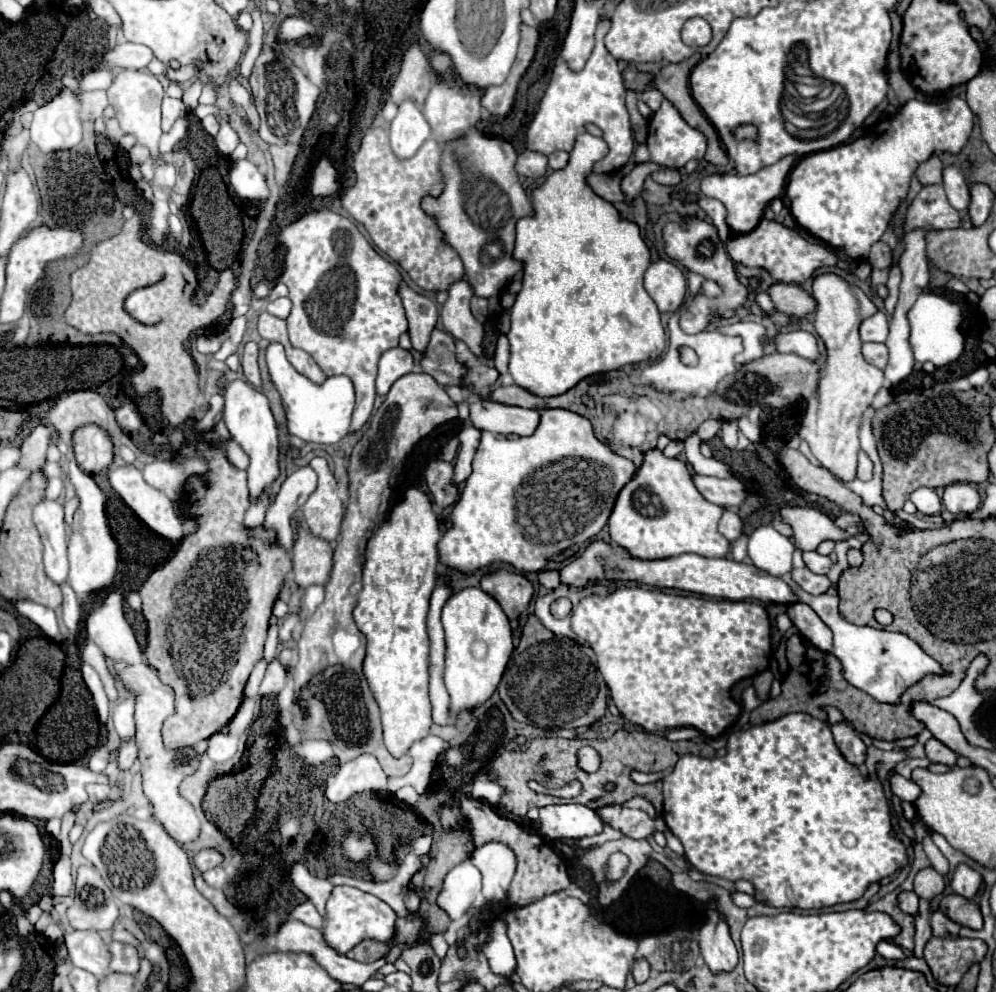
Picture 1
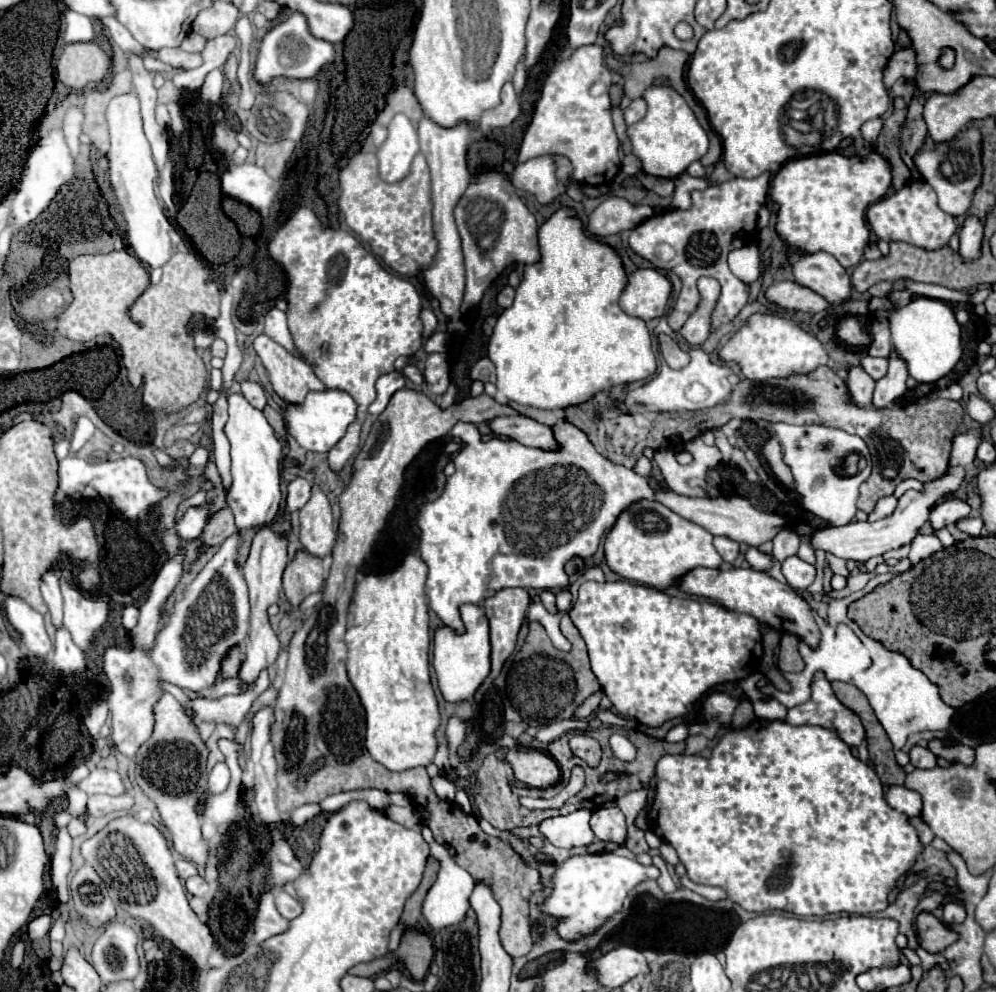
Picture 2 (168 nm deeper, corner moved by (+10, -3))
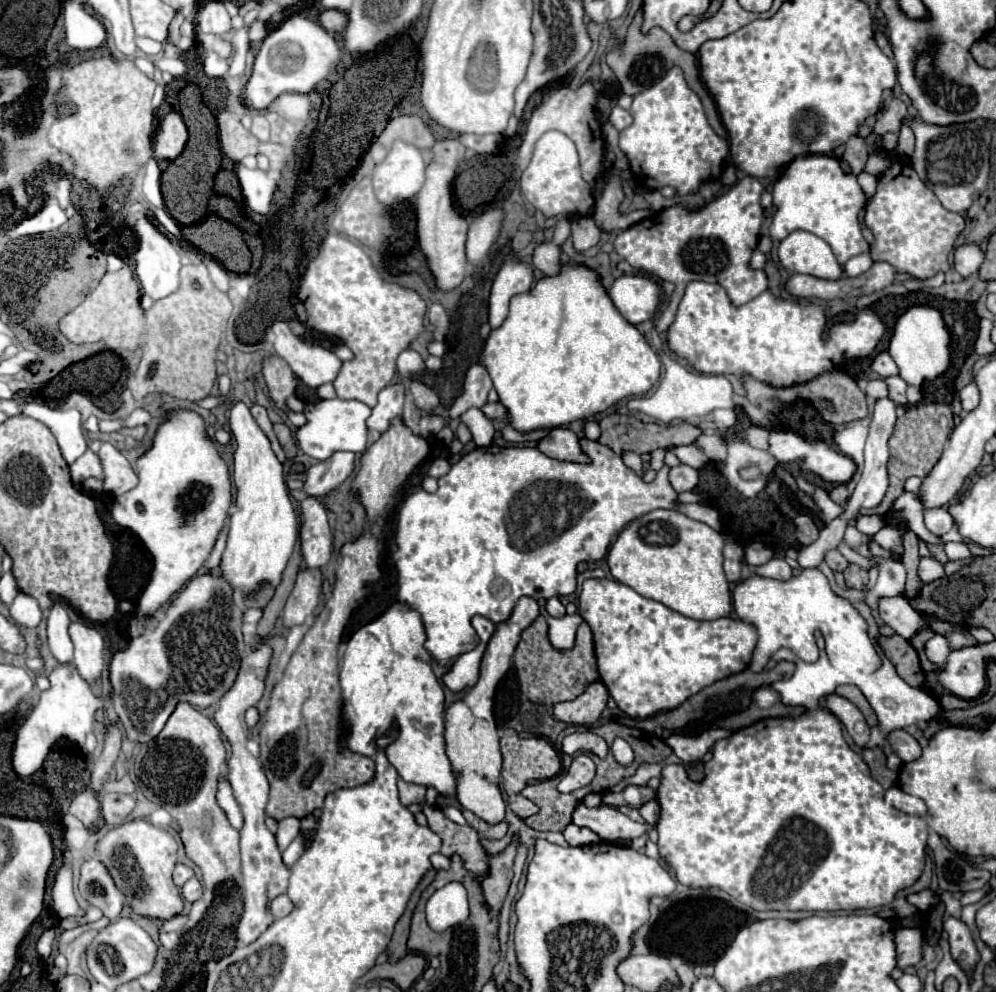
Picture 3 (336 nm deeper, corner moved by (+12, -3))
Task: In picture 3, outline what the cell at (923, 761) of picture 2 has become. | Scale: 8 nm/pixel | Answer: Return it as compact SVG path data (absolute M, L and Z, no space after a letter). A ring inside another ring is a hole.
M895 731L889 735L889 741L895 749L895 753L901 757L903 763L917 761L921 757L921 745L907 733L907 731Z

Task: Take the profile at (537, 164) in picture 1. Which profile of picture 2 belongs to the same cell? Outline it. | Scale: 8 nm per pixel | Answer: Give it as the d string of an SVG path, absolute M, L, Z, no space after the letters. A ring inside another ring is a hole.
M555 155L535 157L533 161L517 165L511 175L511 183L515 189L535 195L541 205L551 205L569 187L569 183L563 183L557 177Z

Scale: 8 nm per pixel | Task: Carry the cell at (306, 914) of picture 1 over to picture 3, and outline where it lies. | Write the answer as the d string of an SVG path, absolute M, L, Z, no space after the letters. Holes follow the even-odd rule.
M279 895L271 901L271 913L275 917L285 917L293 911L293 901L287 897L287 895Z

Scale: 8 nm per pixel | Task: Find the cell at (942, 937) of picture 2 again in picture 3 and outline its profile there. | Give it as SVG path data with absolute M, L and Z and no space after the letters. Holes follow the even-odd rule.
M903 927L895 931L897 943L897 967L905 969L909 965L917 965L923 957L923 933L917 927Z

